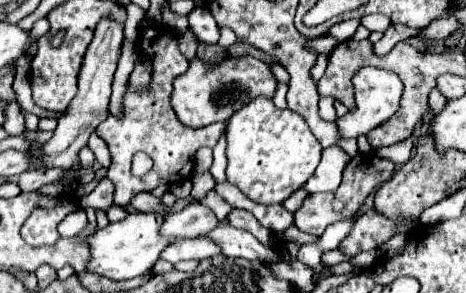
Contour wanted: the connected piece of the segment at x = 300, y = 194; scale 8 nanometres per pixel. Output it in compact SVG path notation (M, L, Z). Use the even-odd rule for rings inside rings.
M297 191L297 193L293 193L293 195L283 203L283 207L285 207L285 209L289 209L291 213L295 213L295 209L299 209L299 207L301 207L301 203L303 203L303 199L305 199L307 195L309 195L307 191Z

